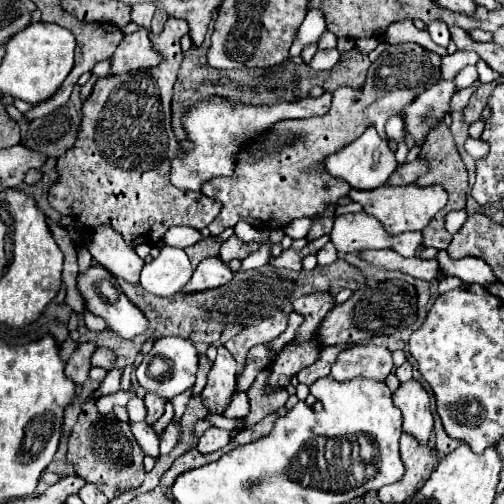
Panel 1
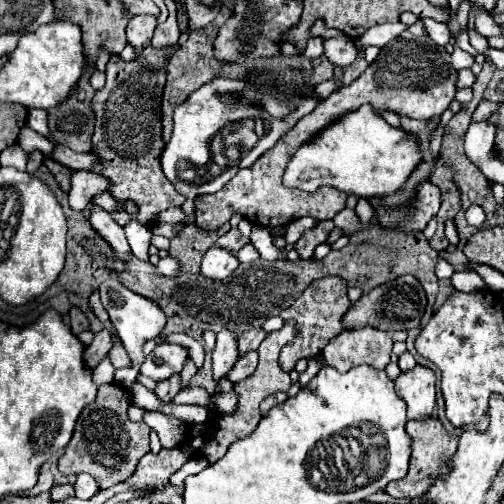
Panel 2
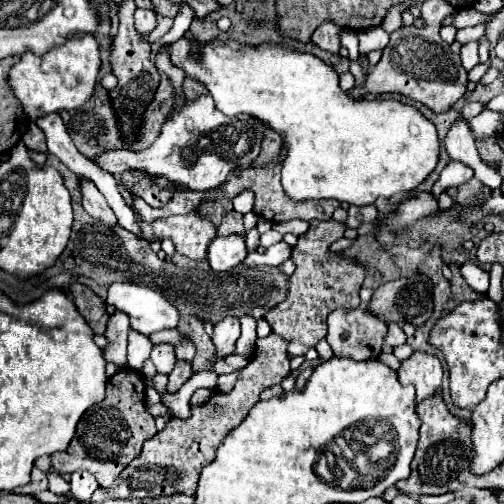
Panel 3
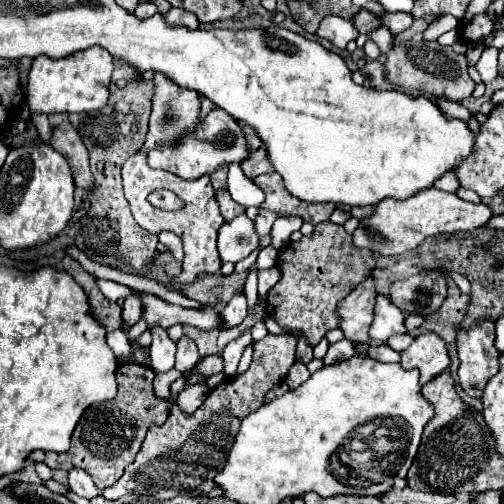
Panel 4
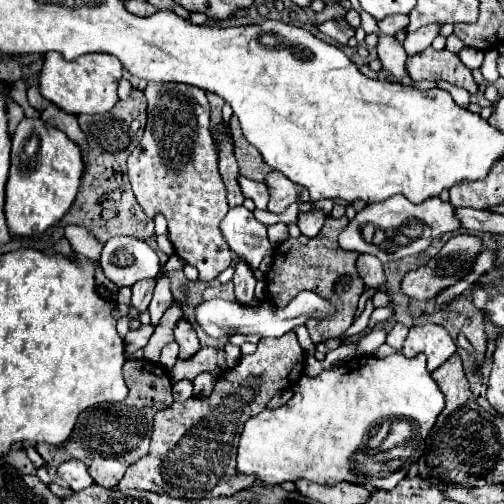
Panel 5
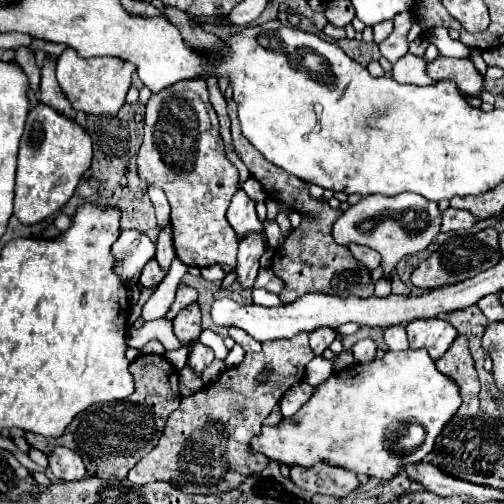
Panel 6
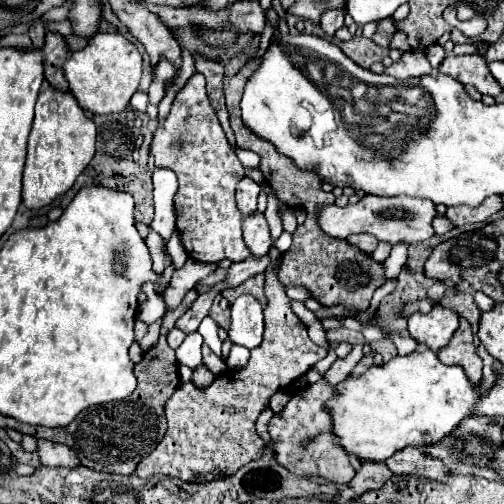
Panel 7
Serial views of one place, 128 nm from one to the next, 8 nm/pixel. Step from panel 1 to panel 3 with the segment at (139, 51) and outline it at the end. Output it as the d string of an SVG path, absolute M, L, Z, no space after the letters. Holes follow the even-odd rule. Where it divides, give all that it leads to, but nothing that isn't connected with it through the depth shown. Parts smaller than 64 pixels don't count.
M136 10L136 32L150 34L156 28L156 14L152 10Z

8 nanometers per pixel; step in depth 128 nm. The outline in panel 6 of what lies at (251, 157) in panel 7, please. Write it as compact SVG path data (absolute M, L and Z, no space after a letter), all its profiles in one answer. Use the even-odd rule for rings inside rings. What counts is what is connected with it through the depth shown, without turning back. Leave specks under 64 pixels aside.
M252 177L248 178L248 180L242 184L242 189L255 202L264 201L267 197L266 190L257 180L254 180Z

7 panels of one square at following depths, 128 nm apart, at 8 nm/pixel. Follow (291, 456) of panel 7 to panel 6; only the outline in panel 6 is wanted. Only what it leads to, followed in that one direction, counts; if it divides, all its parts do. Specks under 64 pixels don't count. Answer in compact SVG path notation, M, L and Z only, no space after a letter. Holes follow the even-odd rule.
M316 464L314 468L292 468L290 480L312 494L322 494L332 498L344 498L348 496L348 492L360 486L358 476L354 472L344 468L334 468L328 464Z

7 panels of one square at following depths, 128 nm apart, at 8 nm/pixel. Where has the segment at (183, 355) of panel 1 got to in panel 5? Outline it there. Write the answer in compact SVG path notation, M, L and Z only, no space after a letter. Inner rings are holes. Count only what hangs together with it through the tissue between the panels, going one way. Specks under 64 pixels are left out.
M162 270L162 276L154 288L154 298L152 298L150 308L148 308L150 318L152 318L152 326L160 324L160 318L166 312L166 308L172 304L172 300L174 300L174 296L170 292L170 280L164 276L164 270ZM170 342L170 344L166 344L166 346L162 348L158 364L164 366L166 370L170 370L170 368L176 364L176 360L178 360L178 344L176 344L176 342Z

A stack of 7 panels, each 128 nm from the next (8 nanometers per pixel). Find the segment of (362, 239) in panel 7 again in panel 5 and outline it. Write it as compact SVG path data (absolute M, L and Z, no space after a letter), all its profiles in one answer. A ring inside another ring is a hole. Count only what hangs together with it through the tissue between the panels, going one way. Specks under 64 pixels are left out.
M360 254L360 258L358 258L358 274L364 280L366 290L380 290L382 284L386 282L382 262L376 256L370 256L370 254Z

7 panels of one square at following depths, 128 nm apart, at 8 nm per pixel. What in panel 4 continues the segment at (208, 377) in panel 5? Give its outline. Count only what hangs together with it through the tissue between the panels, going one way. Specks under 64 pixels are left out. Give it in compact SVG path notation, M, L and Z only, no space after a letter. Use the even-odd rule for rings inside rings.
M198 382L194 386L188 386L188 388L184 388L180 392L178 406L182 408L184 414L192 414L202 404L202 400L206 398L206 394L208 394L208 386L204 382Z

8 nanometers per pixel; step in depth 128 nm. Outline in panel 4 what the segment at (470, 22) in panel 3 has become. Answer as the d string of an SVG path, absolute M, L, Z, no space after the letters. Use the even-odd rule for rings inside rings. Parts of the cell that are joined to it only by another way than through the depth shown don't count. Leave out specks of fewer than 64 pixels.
M444 14L442 18L438 18L436 22L432 22L432 24L426 28L424 38L426 38L426 40L438 40L440 34L444 34L444 32L448 32L448 30L452 30L452 28L460 28L460 26L466 24L466 22L468 22L466 16L464 16L464 18L454 18L454 16L450 16L450 14Z

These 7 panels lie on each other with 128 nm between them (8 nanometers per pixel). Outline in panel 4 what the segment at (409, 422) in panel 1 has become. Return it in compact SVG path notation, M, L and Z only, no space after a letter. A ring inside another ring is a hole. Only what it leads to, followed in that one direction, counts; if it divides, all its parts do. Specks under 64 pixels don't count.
M422 334L418 336L410 348L402 352L404 370L416 368L420 372L420 386L424 386L428 380L436 378L440 372L444 372L450 364L446 344L436 334Z

